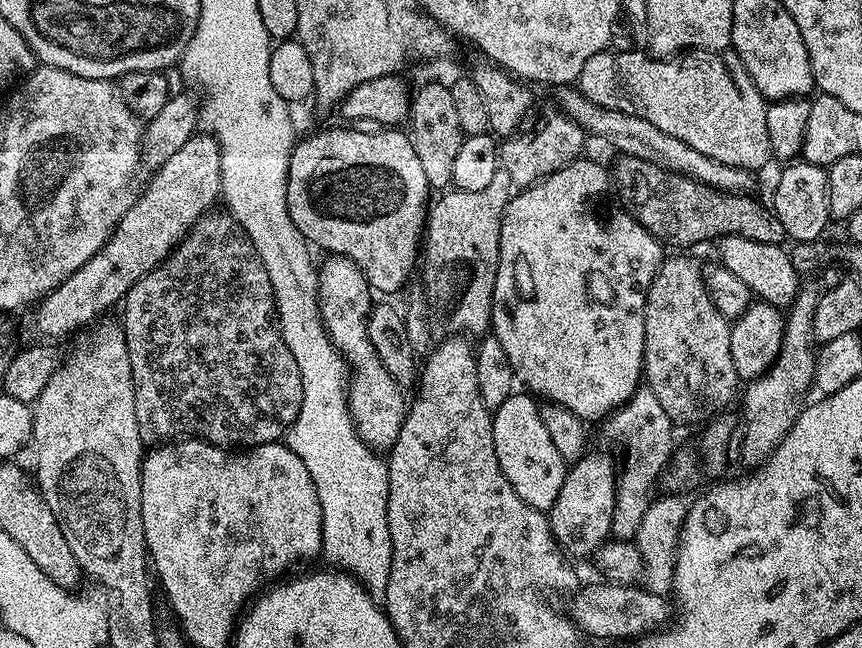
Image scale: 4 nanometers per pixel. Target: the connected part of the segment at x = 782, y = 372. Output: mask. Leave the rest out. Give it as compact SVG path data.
M806 282L803 283L800 287L800 290L798 294L795 296L792 303L789 305L789 308L787 309L786 315L785 315L785 324L784 324L784 334L783 334L783 344L779 348L779 354L778 358L775 360L775 362L761 375L758 379L754 379L749 381L745 385L745 392L743 389L742 397L740 400L740 403L742 402L742 440L740 442L740 456L744 463L746 464L752 464L748 466L756 466L760 463L763 463L765 460L768 459L768 457L771 456L772 452L778 447L778 445L781 444L782 439L785 437L786 433L788 433L792 428L794 422L797 420L797 418L800 416L800 411L804 407L804 396L809 388L811 389L811 386L813 385L813 379L814 379L814 370L816 368L816 346L813 341L813 320L814 320L814 313L817 309L817 303L820 301L820 290L819 287L817 288L812 285L808 284L812 282Z

